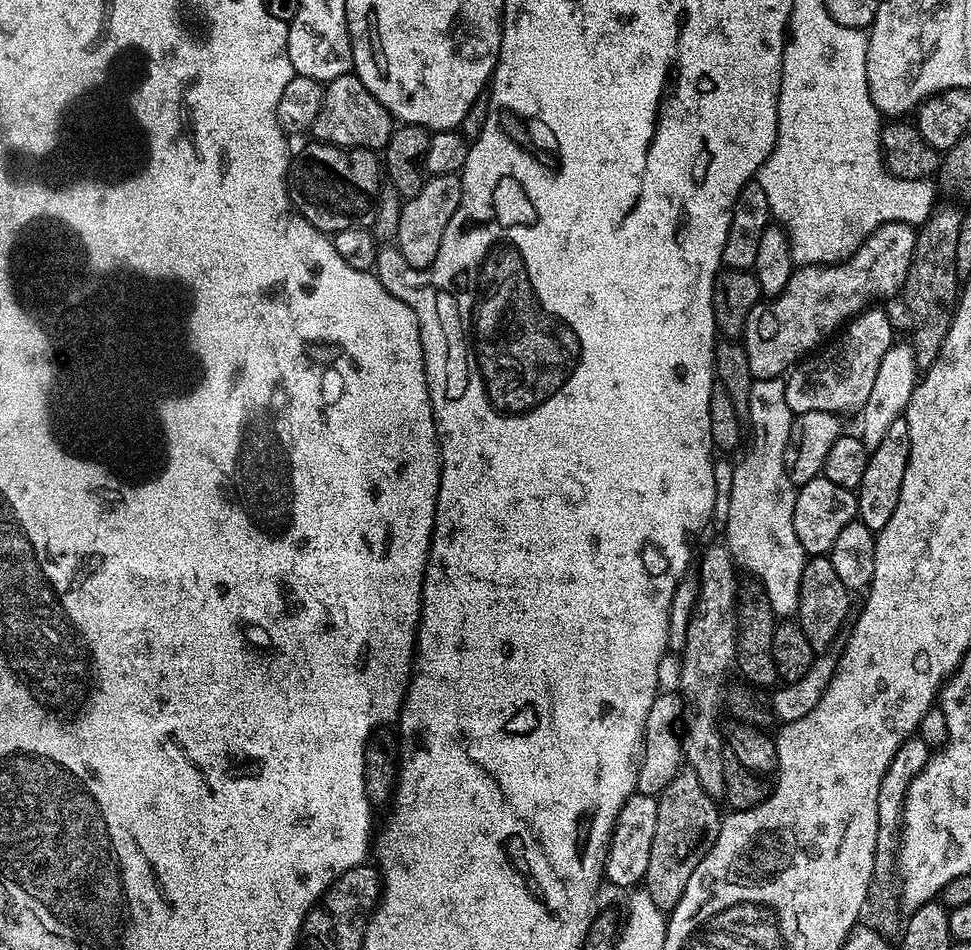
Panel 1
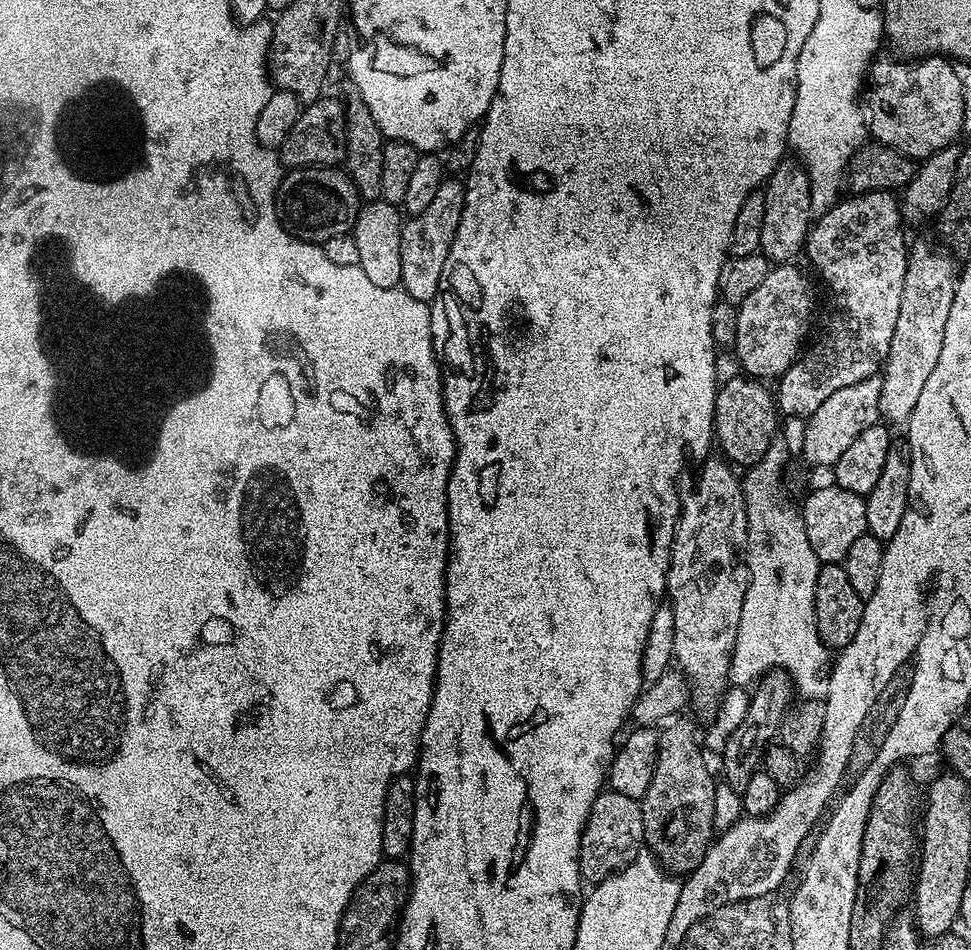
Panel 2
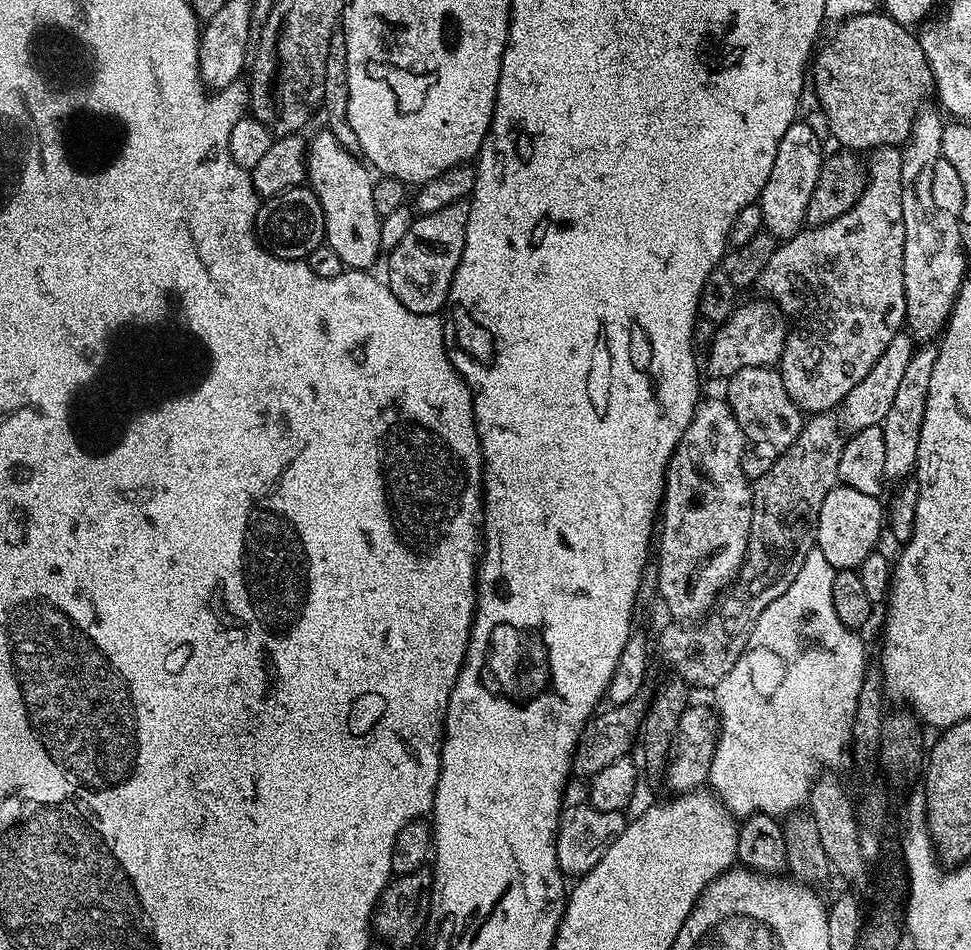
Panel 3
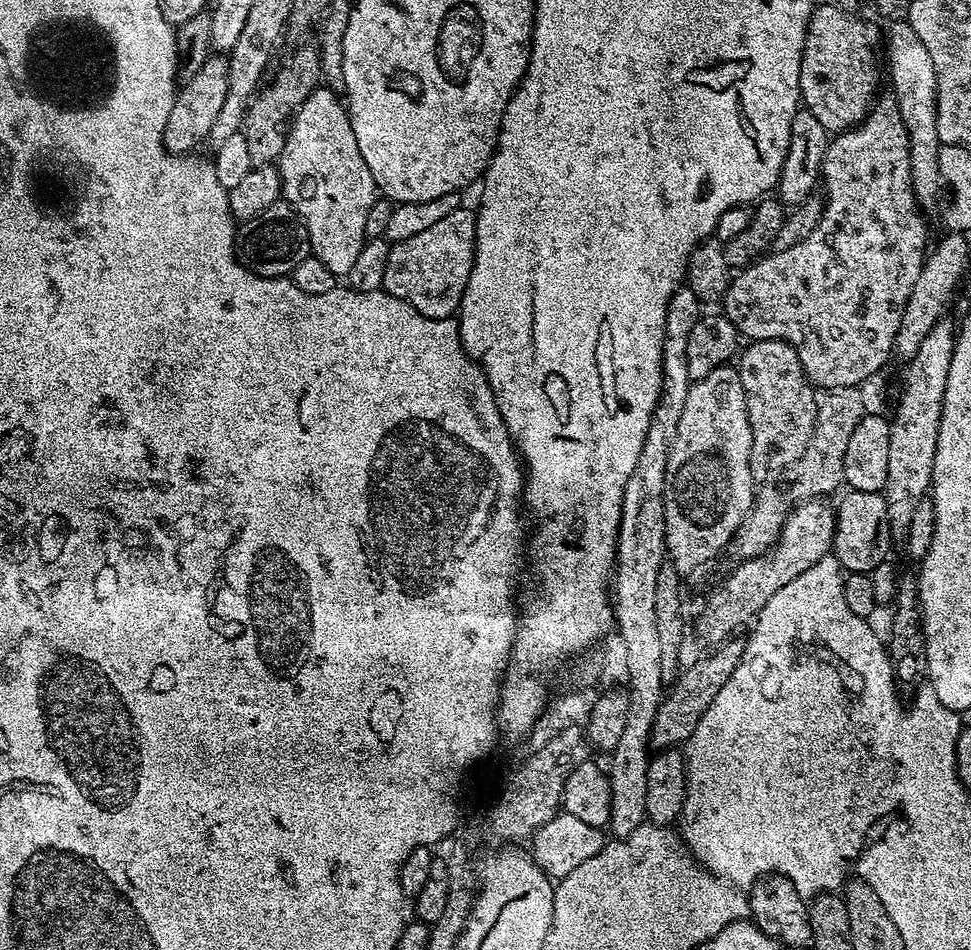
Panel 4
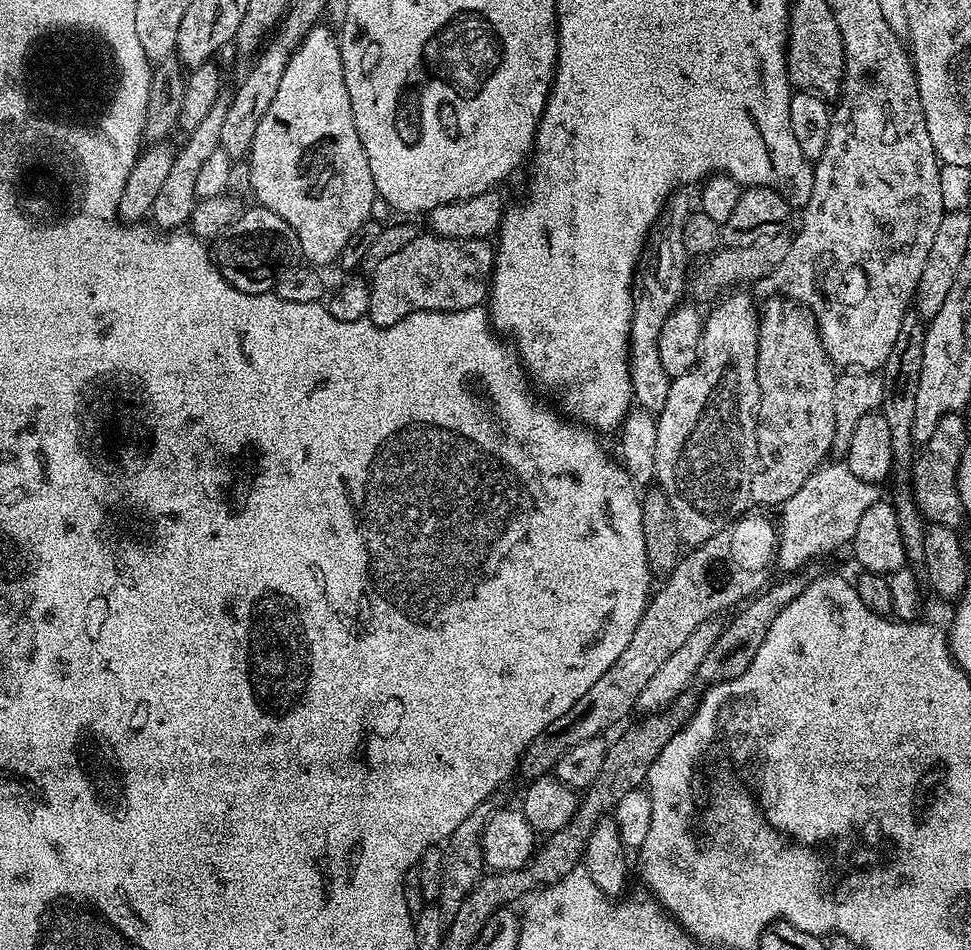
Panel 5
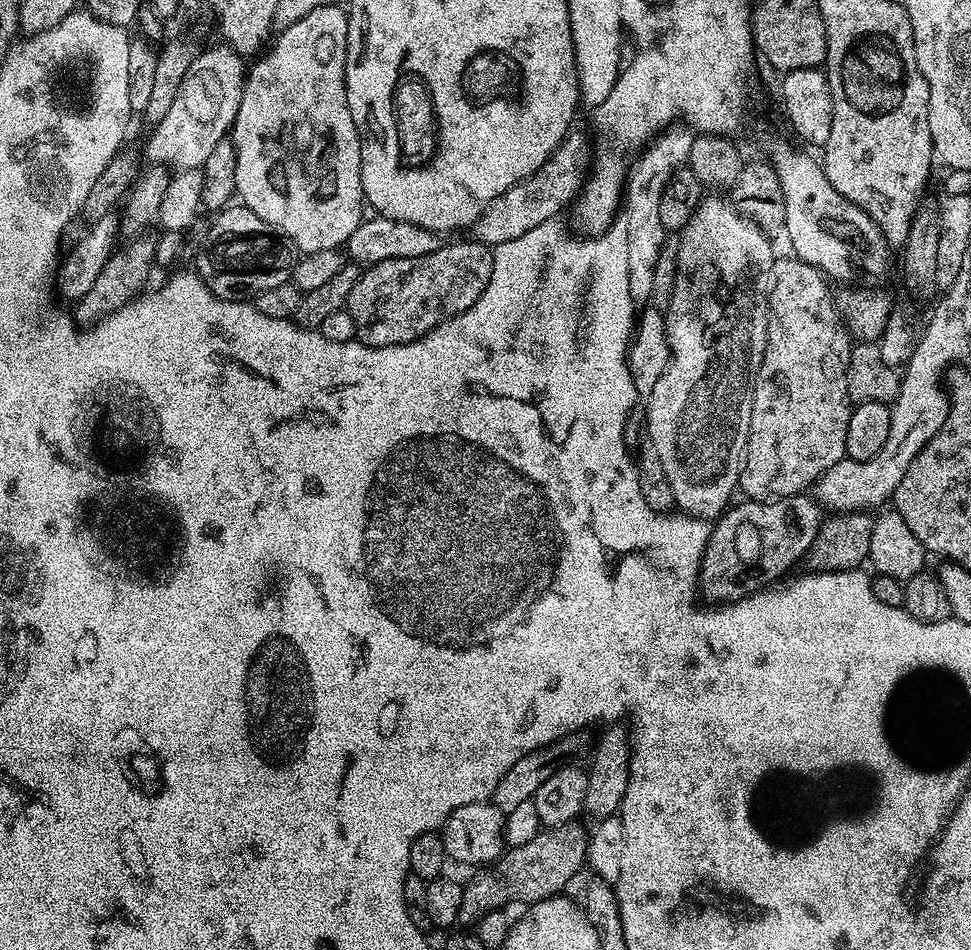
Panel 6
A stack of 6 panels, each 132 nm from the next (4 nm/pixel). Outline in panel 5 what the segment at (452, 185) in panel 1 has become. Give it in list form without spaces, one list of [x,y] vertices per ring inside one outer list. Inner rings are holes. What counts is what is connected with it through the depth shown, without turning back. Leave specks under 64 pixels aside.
[[[413,235],[396,254],[371,269],[367,319],[372,323],[388,328],[415,312],[453,312],[485,303],[492,278],[493,245],[487,239],[427,235]]]

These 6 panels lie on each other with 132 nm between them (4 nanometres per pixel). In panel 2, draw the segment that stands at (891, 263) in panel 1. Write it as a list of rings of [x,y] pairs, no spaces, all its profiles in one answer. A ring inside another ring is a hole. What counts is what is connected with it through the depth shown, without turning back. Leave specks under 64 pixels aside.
[[[780,262],[769,267],[766,278],[751,292],[737,307],[737,340],[734,353],[745,373],[761,381],[775,381],[783,376],[785,370],[798,359],[804,340],[808,332],[808,323],[812,320],[812,307],[816,304],[816,296],[812,293],[812,284],[804,277],[804,272],[792,262]]]

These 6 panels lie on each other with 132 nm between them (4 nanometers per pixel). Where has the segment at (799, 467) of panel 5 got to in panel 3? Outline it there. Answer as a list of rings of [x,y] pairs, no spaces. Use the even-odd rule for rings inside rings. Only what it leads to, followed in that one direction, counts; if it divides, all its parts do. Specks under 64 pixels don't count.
[[[775,367],[739,368],[734,375],[727,377],[726,384],[728,408],[738,422],[747,445],[744,455],[740,457],[742,470],[748,475],[749,481],[755,482],[795,442],[804,428],[805,417],[786,394],[786,386]]]

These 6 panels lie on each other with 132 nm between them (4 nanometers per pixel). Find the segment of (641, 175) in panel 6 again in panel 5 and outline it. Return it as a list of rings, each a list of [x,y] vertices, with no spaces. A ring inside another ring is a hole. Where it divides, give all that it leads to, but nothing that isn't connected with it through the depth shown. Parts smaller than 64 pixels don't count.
[[[677,190],[668,198],[660,219],[648,233],[643,257],[638,265],[632,286],[632,325],[628,335],[628,373],[632,379],[632,395],[635,403],[645,411],[659,414],[666,406],[672,380],[662,370],[662,358],[658,354],[658,334],[662,325],[675,308],[681,307],[686,285],[690,280],[690,255],[684,249],[682,230],[684,219],[697,207],[698,200],[688,190]]]

